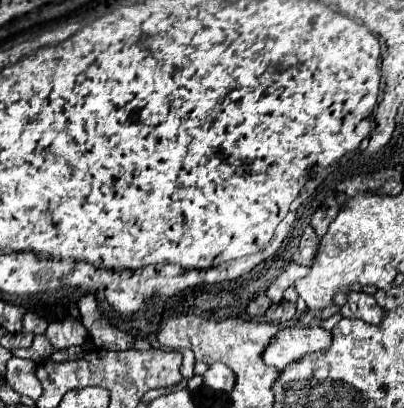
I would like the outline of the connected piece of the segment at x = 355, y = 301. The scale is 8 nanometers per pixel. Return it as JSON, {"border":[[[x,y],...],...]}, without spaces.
{"border":[[[351,291],[347,303],[341,307],[341,315],[349,319],[365,319],[367,323],[379,323],[385,315],[381,307],[377,307],[377,301],[373,295]]]}

